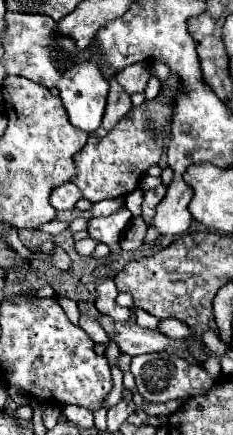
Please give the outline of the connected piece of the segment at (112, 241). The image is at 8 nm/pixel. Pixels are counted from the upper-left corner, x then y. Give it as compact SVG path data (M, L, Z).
M122 208L116 214L108 218L90 218L88 220L88 236L106 244L110 248L110 254L120 254L120 236L128 228L132 220L130 210Z

